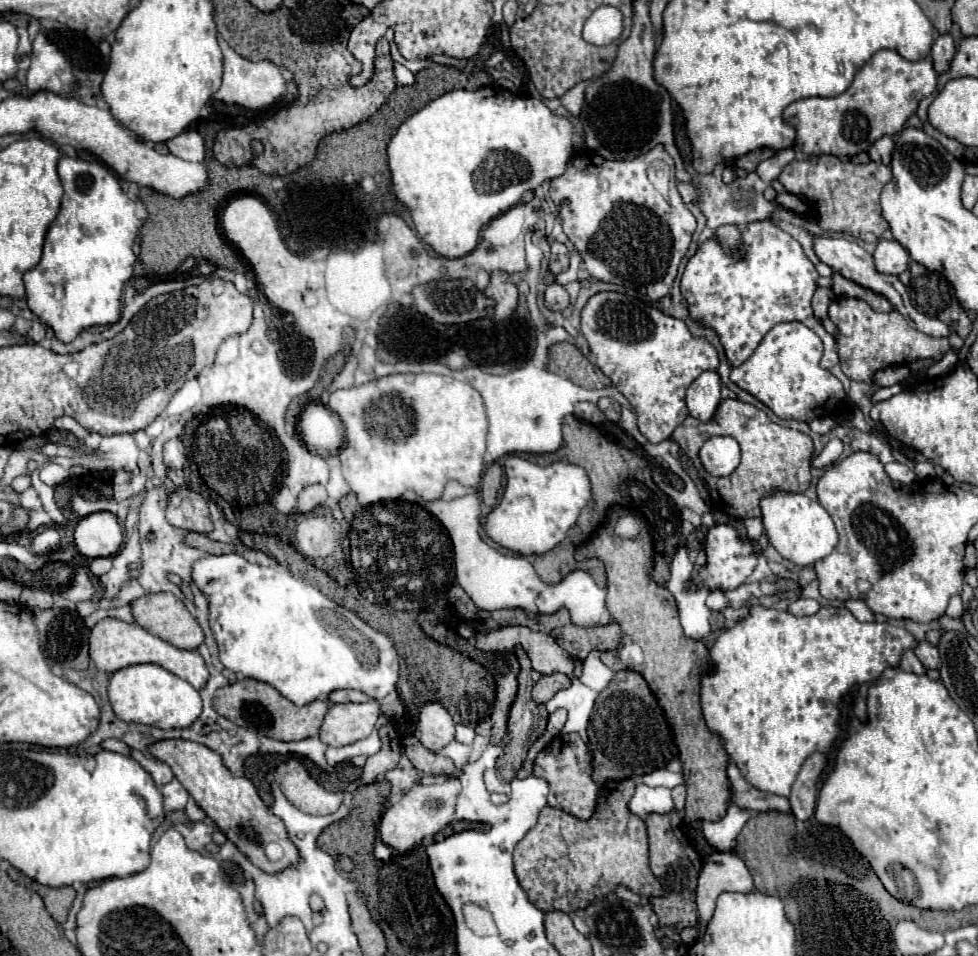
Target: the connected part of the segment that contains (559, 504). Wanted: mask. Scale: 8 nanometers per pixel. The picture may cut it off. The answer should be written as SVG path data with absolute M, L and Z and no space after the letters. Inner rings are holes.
M523 455L509 456L505 466L506 487L500 503L487 514L485 534L499 546L523 556L545 554L565 540L581 510L591 500L591 482L581 466L555 462L540 466Z

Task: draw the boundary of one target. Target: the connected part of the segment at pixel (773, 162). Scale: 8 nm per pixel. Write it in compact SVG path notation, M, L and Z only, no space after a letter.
M789 148L789 150L781 150L781 152L777 152L775 156L763 160L763 162L757 166L759 178L765 180L765 182L773 182L773 180L781 174L781 170L783 170L793 158L795 158L795 152Z

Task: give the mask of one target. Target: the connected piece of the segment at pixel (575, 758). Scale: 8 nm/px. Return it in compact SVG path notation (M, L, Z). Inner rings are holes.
M579 734L557 736L553 740L553 746L549 746L549 750L543 750L537 754L533 776L549 782L549 806L561 808L563 812L579 820L589 820L593 816L599 786L591 778L591 772L593 772L591 762L593 762L593 756L585 746L585 742L579 738Z

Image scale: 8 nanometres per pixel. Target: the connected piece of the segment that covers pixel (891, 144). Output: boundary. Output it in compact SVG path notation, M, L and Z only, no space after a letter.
M883 136L881 140L877 140L871 148L869 148L869 158L873 162L883 162L889 164L891 162L891 154L895 148L895 140L891 136Z

